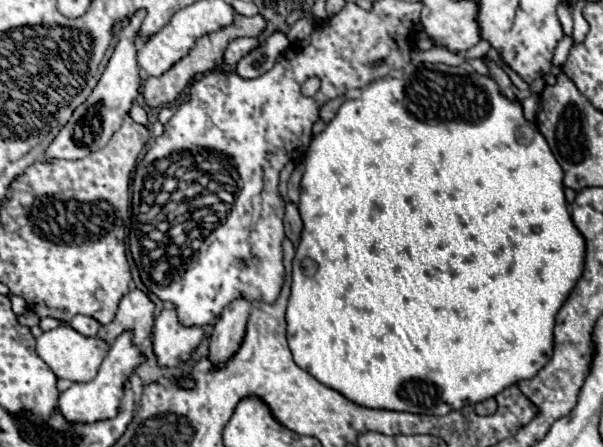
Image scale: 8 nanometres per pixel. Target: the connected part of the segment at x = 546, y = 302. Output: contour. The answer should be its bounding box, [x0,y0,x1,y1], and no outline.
[286,64,584,416]

